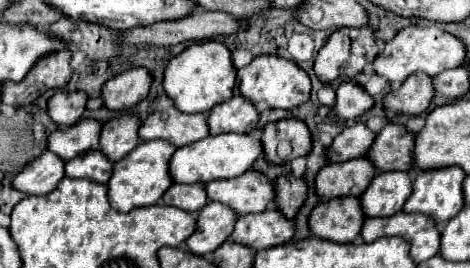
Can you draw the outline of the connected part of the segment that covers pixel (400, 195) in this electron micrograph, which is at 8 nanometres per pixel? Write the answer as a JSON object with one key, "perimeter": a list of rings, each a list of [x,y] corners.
{"perimeter":[[[379,172],[359,196],[361,210],[367,218],[393,216],[401,210],[411,194],[411,176],[407,172]]]}

